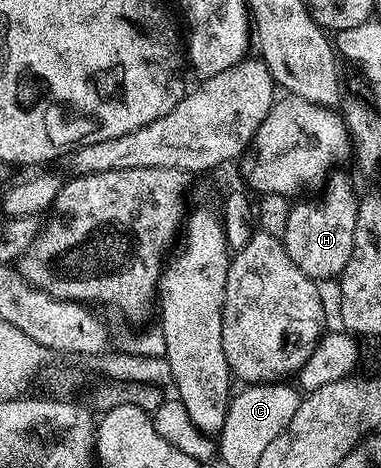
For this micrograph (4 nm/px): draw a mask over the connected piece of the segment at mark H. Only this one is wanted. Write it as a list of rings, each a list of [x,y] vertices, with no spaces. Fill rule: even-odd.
[[[341,170],[334,171],[324,186],[323,196],[313,198],[310,202],[294,203],[290,207],[287,230],[281,237],[295,266],[316,282],[336,279],[349,262],[359,204],[358,193],[355,194],[348,176],[341,173]]]

